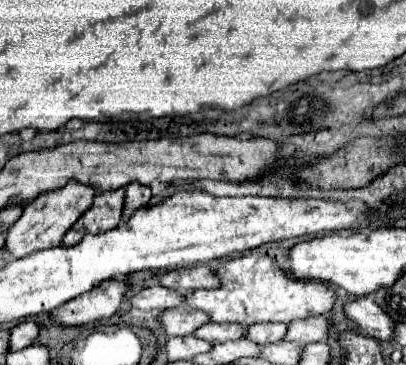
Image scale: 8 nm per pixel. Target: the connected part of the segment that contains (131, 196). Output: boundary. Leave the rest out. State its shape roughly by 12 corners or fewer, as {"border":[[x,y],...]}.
{"border":[[128,184],[122,218],[146,206],[152,198],[148,186]]}

